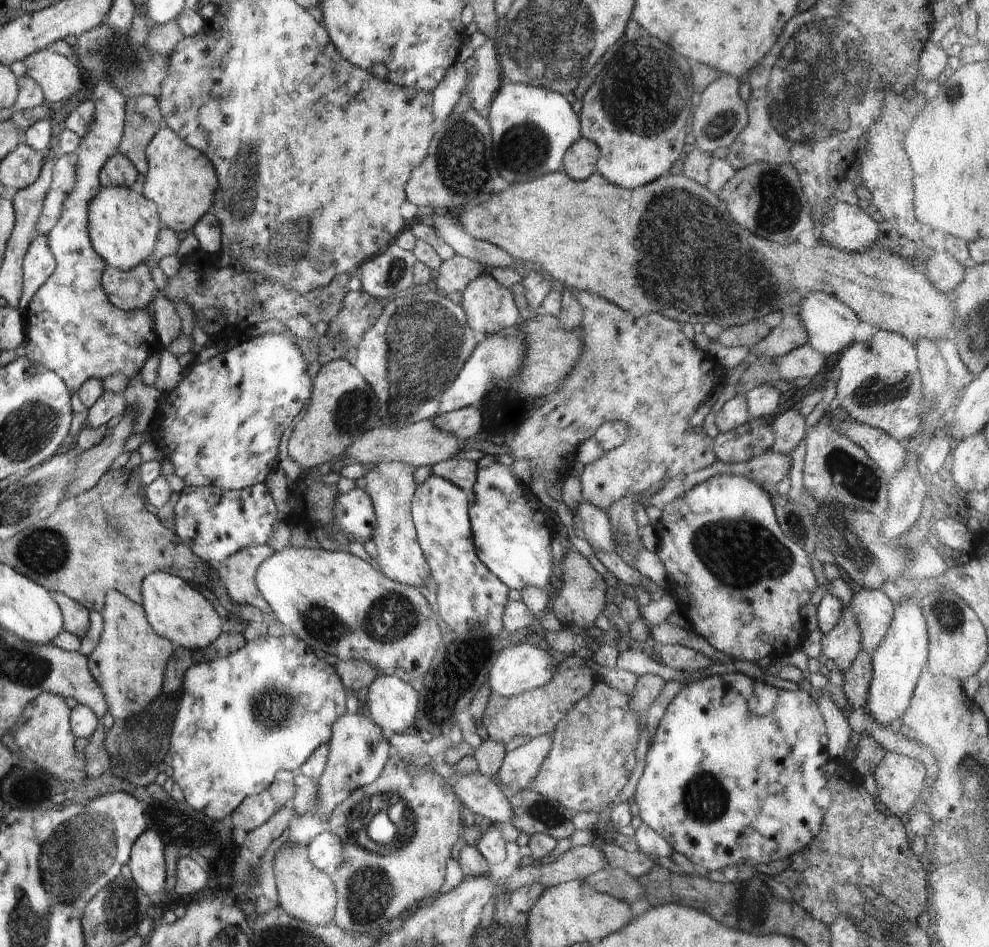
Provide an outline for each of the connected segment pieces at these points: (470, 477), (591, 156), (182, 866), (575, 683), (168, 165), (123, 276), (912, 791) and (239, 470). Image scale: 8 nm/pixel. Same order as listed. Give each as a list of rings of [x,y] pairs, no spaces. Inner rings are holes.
[[[450,457],[432,466],[433,474],[455,484],[460,491],[469,491],[477,479],[477,462]]]
[[[581,136],[566,151],[563,158],[564,170],[572,180],[586,180],[592,173],[597,172],[600,155],[599,146]]]
[[[182,853],[177,860],[177,881],[174,893],[178,899],[192,897],[200,892],[208,882],[208,872],[204,871],[194,859]]]
[[[568,655],[557,666],[552,680],[543,687],[538,687],[524,695],[501,697],[492,693],[481,716],[482,724],[486,727],[492,740],[507,744],[515,736],[530,734],[532,737],[552,734],[555,726],[566,716],[569,708],[578,699],[586,696],[598,680],[597,675],[586,666],[586,661],[577,655]]]
[[[160,128],[146,150],[150,168],[144,176],[140,190],[148,200],[154,201],[166,229],[175,233],[193,226],[214,206],[219,179],[215,165],[200,149],[184,141],[174,130]]]
[[[146,263],[127,271],[107,265],[102,283],[111,303],[125,311],[144,309],[156,296],[156,286]]]
[[[887,751],[880,764],[875,768],[873,776],[880,791],[880,802],[886,806],[888,813],[901,817],[906,812],[908,813],[912,807],[921,803],[919,794],[924,787],[926,767],[920,759]]]
[[[288,330],[251,338],[204,363],[194,361],[176,388],[162,393],[151,439],[172,461],[175,474],[185,479],[187,487],[217,486],[228,491],[254,487],[279,469],[278,440],[311,398],[313,378],[307,368],[304,355]]]

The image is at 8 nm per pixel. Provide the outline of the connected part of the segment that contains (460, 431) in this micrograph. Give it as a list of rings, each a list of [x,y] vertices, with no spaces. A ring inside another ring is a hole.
[[[475,406],[440,413],[432,421],[440,430],[452,433],[457,439],[464,442],[468,438],[474,438],[476,432],[482,426],[482,416]]]

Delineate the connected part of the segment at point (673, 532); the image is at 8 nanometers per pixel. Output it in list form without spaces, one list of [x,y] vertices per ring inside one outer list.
[[[721,474],[713,476],[666,504],[662,509],[662,516],[654,525],[654,532],[659,538],[658,550],[655,553],[667,570],[665,590],[677,600],[677,611],[690,622],[692,630],[705,638],[706,642],[709,642],[717,651],[731,657],[734,661],[748,660],[748,662],[758,664],[758,660],[764,656],[774,656],[780,659],[802,647],[808,630],[805,628],[800,610],[802,610],[802,606],[808,604],[818,584],[810,567],[809,553],[804,552],[799,544],[794,544],[783,532],[780,532],[780,526],[776,522],[772,502],[770,502],[765,486],[756,484],[744,475]]]

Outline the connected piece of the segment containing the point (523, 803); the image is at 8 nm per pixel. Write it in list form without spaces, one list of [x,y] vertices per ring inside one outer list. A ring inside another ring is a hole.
[[[528,788],[519,790],[509,799],[513,815],[509,823],[519,832],[547,834],[557,841],[572,836],[575,813],[558,802],[544,798]]]

